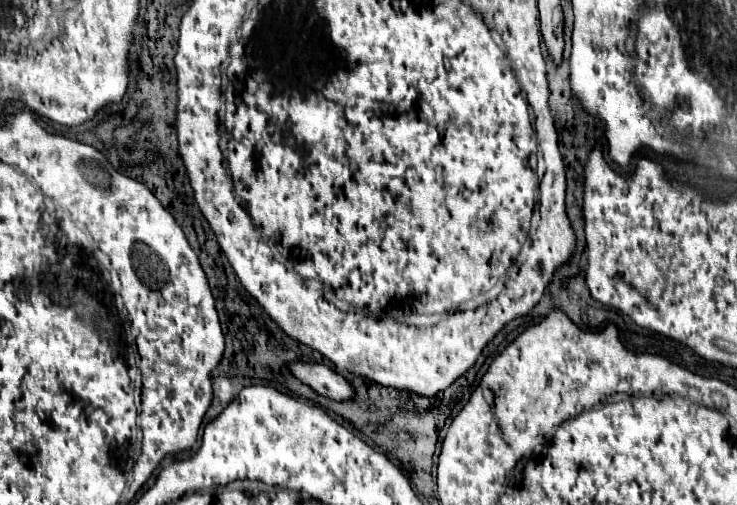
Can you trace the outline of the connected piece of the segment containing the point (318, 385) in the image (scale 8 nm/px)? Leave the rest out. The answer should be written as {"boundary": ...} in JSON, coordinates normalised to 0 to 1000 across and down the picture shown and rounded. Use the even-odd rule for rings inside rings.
{"boundary":[[[402,717],[393,721],[393,733],[407,756],[429,772],[434,784],[442,784],[448,792],[461,792],[461,796],[467,796],[469,788],[480,788],[480,768],[475,764],[475,756],[440,721]]]}

